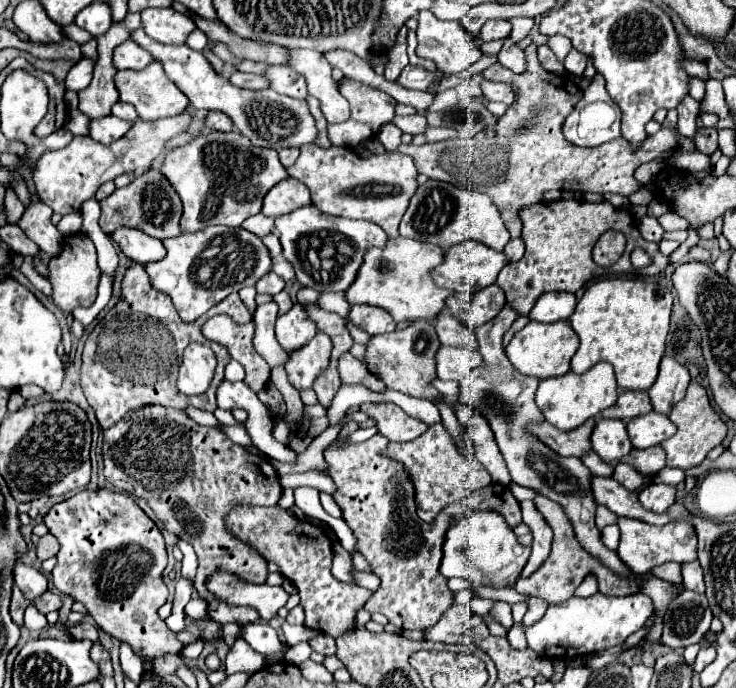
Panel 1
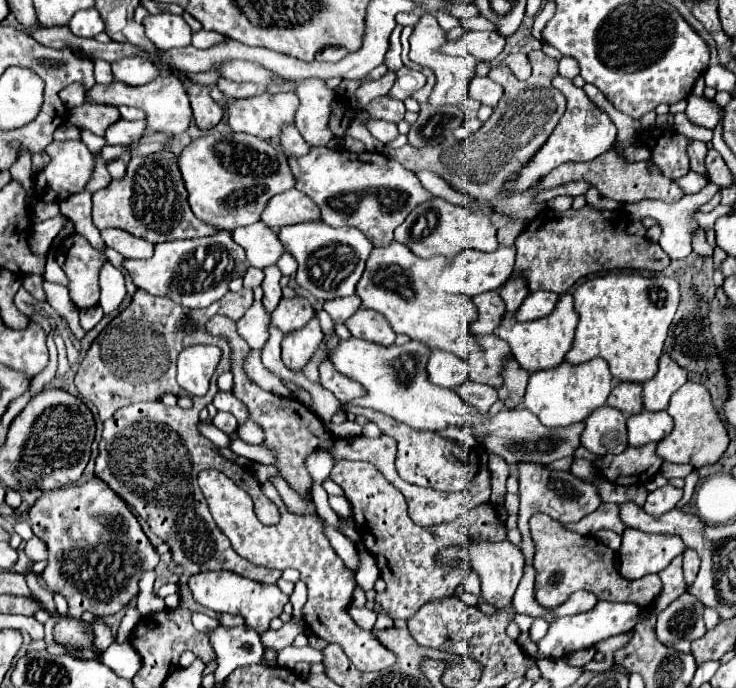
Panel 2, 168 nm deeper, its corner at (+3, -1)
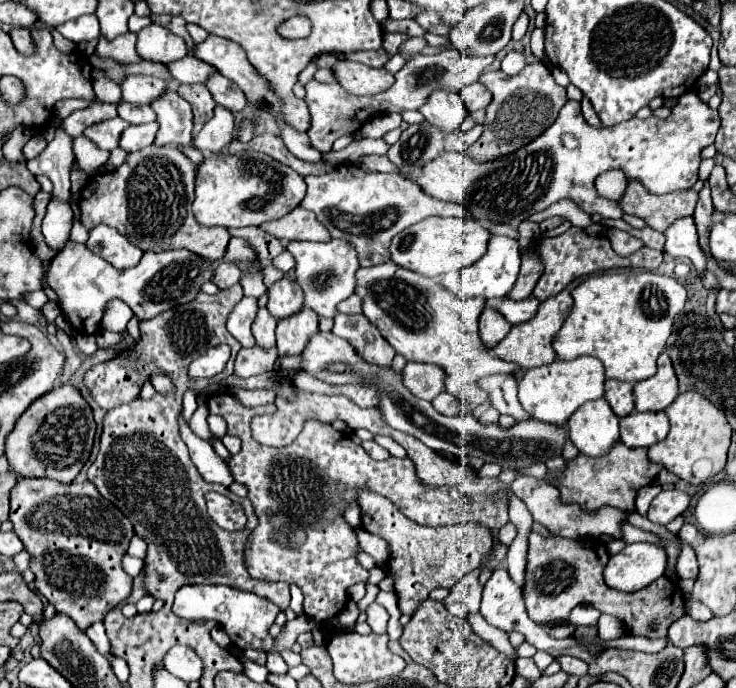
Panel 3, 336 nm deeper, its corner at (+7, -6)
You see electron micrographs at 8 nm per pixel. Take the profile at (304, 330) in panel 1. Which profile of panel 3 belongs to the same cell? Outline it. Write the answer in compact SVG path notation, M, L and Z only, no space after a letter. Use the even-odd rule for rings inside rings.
M286 278L276 282L268 290L268 294L270 294L268 310L276 320L290 318L290 316L298 314L302 310L302 306L304 306L304 294L302 294L300 286L296 282L286 280Z

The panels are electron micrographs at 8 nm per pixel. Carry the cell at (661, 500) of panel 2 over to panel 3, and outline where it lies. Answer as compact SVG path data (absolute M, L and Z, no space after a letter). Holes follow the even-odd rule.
M670 490L670 492L660 492L652 504L650 510L646 514L646 518L654 524L668 524L670 520L674 520L676 516L680 516L686 508L688 508L690 496L682 490Z

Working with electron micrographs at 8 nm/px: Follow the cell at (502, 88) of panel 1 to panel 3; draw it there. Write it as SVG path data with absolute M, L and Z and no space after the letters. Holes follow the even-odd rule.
M474 82L470 86L464 86L464 90L460 90L460 96L470 112L486 108L488 102L492 100L492 94L488 94L488 88L484 88L482 82Z

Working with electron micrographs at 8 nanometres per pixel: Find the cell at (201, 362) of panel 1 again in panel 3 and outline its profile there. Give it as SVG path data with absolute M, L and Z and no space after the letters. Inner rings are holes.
M218 344L214 348L210 348L206 354L202 354L200 358L196 358L194 362L190 362L190 366L188 366L188 378L196 380L196 378L216 376L218 372L224 370L228 358L230 358L228 344Z

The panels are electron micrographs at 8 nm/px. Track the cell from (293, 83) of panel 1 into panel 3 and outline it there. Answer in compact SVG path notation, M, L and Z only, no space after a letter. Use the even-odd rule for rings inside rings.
M190 54L184 56L182 60L170 62L168 70L180 84L206 84L208 78L218 72L214 66L208 66L206 62L194 58Z

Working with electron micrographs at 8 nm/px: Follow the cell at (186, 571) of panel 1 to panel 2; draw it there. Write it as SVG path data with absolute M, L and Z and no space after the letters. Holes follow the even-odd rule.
M194 613L194 615L192 615L192 623L194 623L194 627L196 627L200 633L206 633L206 635L208 635L208 631L212 631L212 629L216 629L216 627L220 625L216 619L210 619L210 617L204 615L204 613Z

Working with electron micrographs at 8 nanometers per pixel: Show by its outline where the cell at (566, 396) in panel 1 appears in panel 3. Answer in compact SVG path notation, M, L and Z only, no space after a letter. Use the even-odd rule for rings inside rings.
M582 356L570 362L556 360L548 366L528 370L518 382L518 398L522 408L536 420L564 426L568 418L588 400L598 400L604 394L604 366L592 356Z

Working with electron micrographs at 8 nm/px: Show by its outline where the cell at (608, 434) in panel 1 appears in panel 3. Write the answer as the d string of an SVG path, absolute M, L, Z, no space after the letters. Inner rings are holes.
M604 398L586 402L568 420L568 434L574 446L588 456L608 454L608 450L620 440L618 418Z

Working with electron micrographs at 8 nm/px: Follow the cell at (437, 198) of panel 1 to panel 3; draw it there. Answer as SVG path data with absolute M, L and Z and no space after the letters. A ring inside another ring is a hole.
M432 216L398 232L392 238L390 254L398 266L416 270L418 274L424 274L424 276L438 276L438 274L460 270L474 264L480 256L486 254L488 238L490 238L490 232L482 228L482 224L476 220Z

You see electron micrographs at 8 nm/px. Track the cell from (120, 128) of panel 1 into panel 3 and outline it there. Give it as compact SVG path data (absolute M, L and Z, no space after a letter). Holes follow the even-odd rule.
M150 122L150 124L140 124L140 126L128 126L124 130L124 134L120 136L120 148L126 152L136 152L142 150L146 146L150 146L154 142L158 124Z

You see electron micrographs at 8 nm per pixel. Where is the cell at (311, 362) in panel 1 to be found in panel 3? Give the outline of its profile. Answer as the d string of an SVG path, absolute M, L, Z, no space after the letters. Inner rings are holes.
M302 308L294 318L284 318L276 326L278 356L302 354L308 338L318 332L318 314L314 310Z

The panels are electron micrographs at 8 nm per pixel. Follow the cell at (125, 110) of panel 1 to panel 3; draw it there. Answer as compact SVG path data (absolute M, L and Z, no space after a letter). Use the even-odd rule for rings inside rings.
M120 102L118 116L130 124L144 124L144 122L156 120L156 114L148 106L136 106L136 104L128 104L128 102Z

